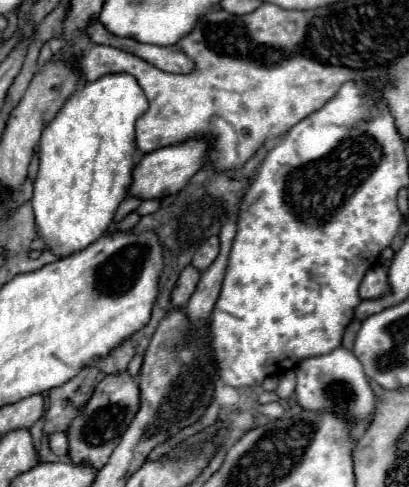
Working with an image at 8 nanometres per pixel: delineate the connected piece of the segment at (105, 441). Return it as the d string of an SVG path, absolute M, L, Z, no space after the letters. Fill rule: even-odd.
M128 373L122 375L108 375L104 377L94 395L90 397L88 405L84 411L72 421L70 431L68 431L68 443L70 443L70 461L72 463L82 463L88 461L96 469L102 469L104 463L108 461L110 453L114 447L120 443L120 435L128 427L128 423L134 419L136 411L140 405L140 389L136 379L132 379Z

